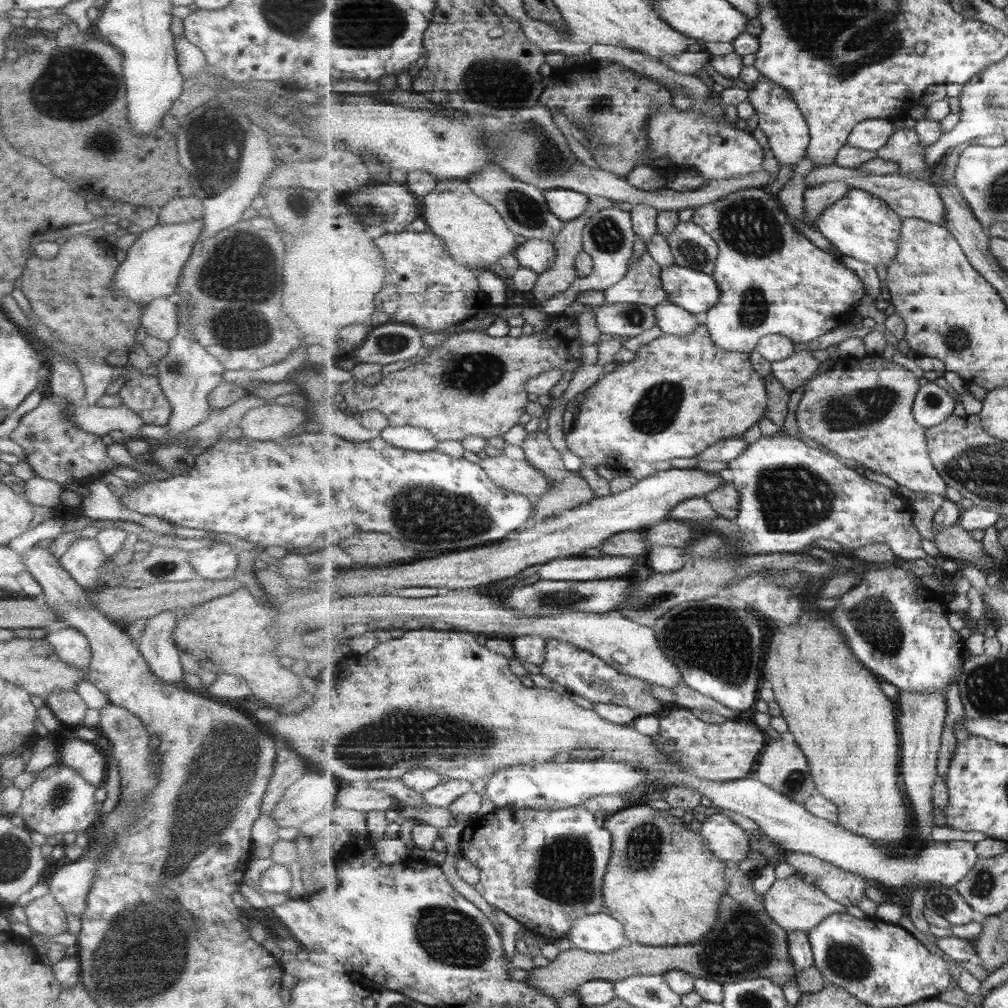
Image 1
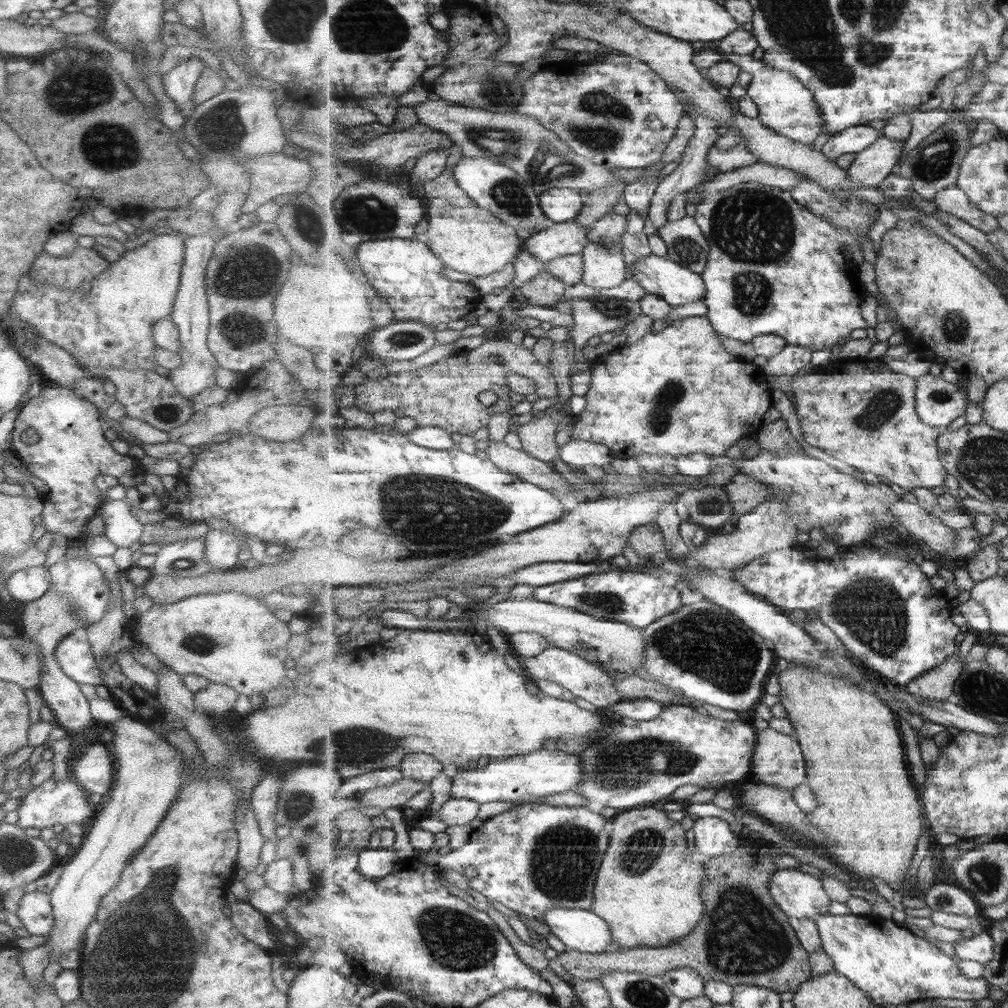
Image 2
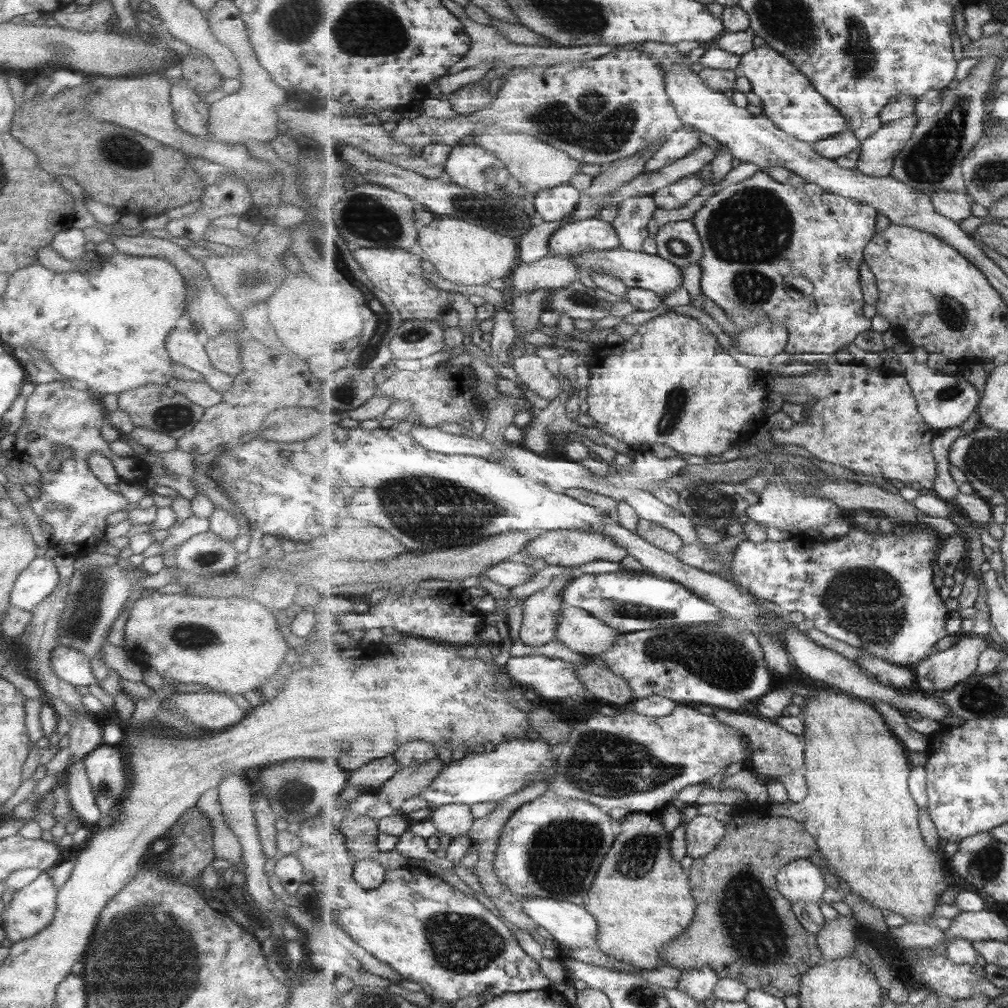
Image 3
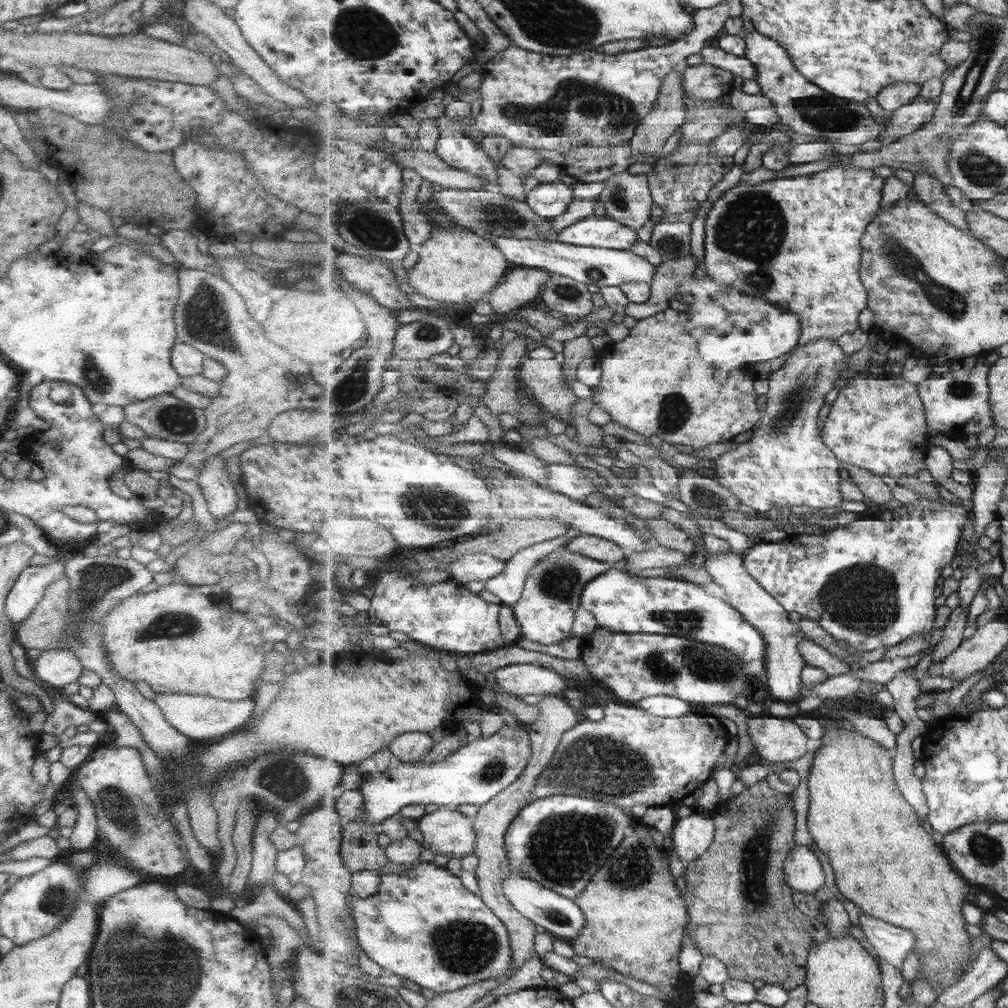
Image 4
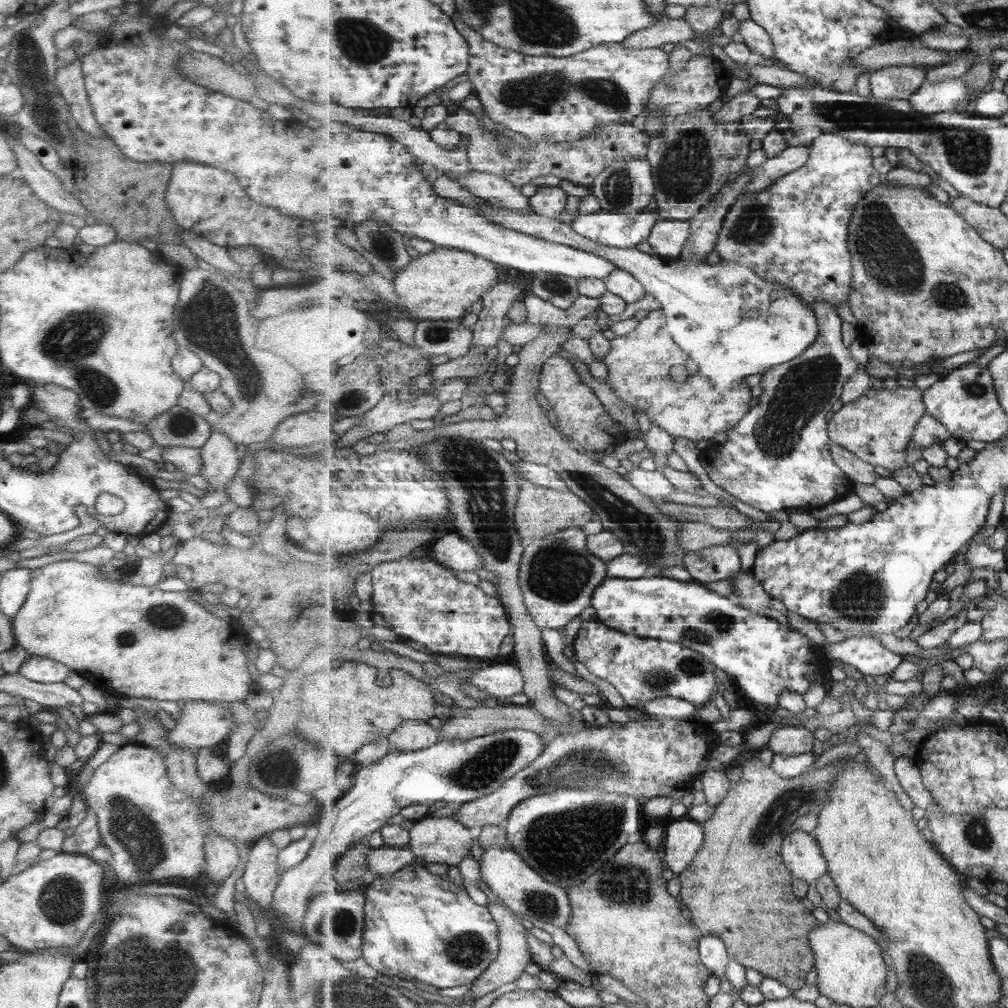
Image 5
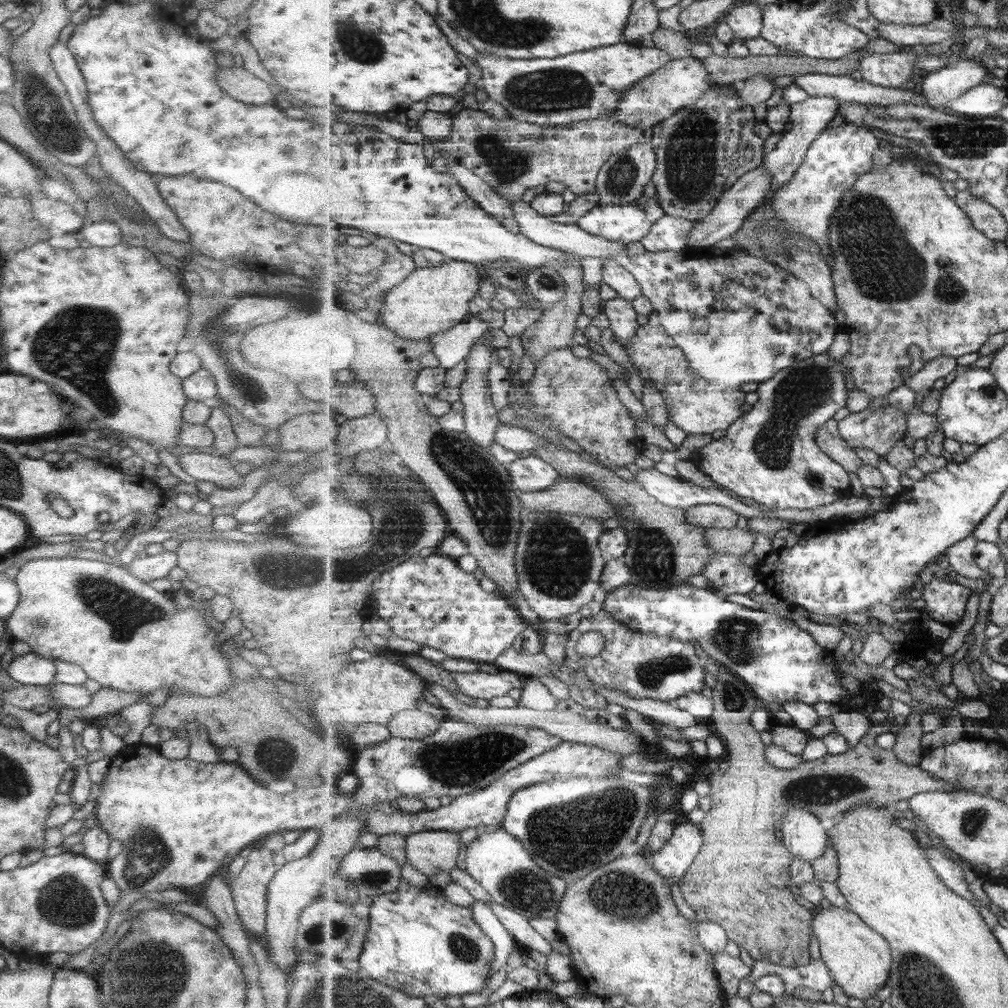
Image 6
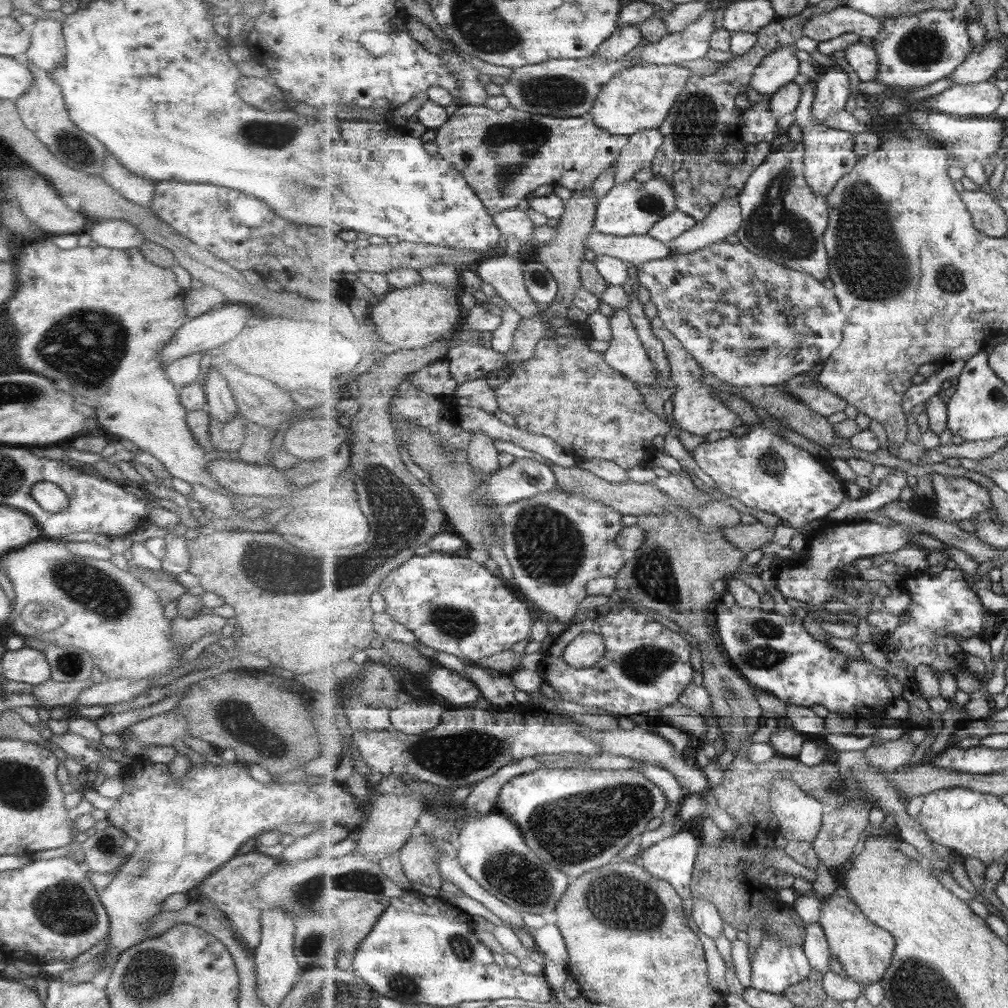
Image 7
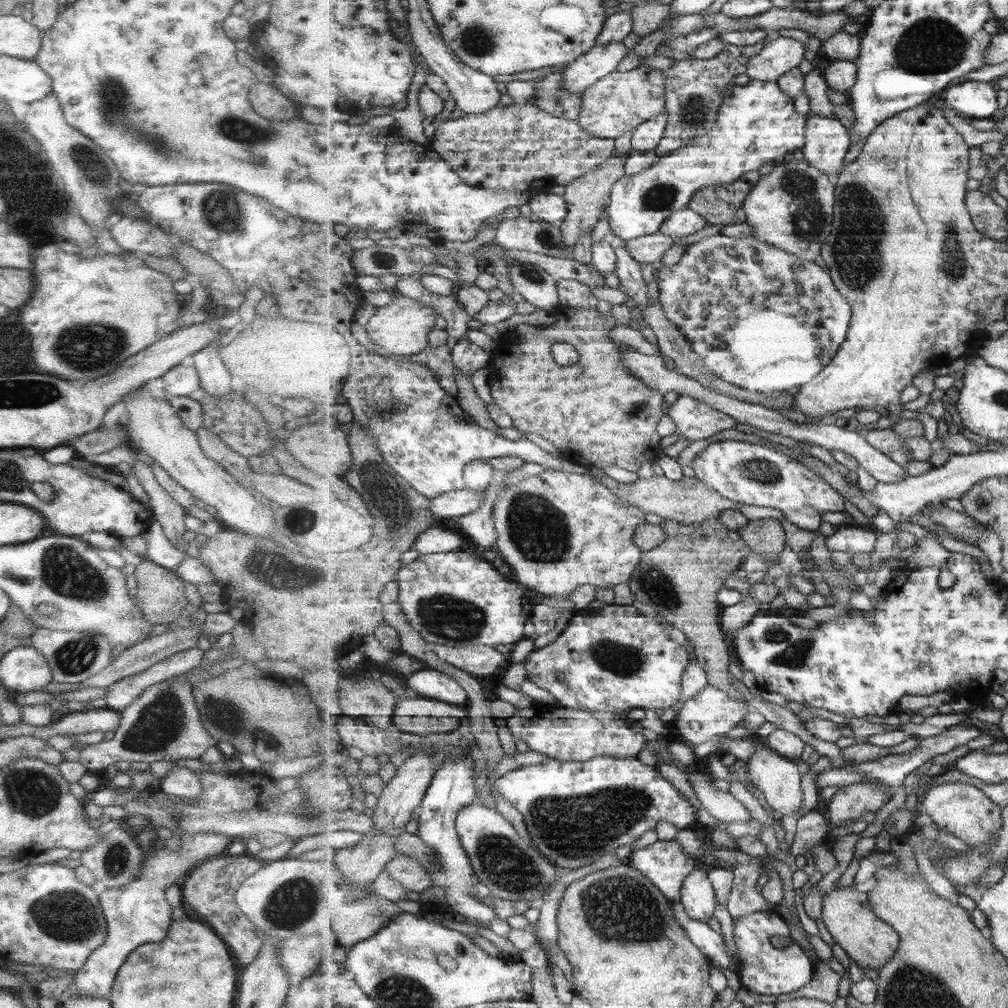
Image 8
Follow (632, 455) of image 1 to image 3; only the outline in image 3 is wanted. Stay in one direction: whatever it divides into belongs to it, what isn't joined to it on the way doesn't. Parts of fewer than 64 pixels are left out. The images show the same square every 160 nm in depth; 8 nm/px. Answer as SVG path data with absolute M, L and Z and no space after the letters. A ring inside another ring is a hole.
M666 312L637 326L636 333L613 352L589 361L591 380L587 388L588 411L597 427L631 448L641 450L645 444L664 444L679 454L697 456L721 455L732 446L746 440L760 426L767 425L766 374L741 366L731 354L726 354L719 340L701 320Z

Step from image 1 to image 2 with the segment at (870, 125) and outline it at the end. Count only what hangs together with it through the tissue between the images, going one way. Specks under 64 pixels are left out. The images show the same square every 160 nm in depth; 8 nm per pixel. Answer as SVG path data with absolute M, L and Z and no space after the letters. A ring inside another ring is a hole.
M868 125L846 128L840 134L832 135L822 146L822 153L831 160L849 153L861 153L880 139L881 130Z

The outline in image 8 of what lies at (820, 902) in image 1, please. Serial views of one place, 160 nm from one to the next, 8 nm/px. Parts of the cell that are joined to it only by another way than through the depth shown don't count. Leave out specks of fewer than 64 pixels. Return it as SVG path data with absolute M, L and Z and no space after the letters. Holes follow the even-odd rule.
M751 734L749 739L758 748L753 754L753 759L747 762L752 783L764 795L771 809L781 813L782 816L797 814L801 810L801 806L805 804L805 794L803 794L803 788L801 788L803 786L801 778L804 775L799 772L797 762L781 756L779 752L769 747L766 739L760 738L756 734Z

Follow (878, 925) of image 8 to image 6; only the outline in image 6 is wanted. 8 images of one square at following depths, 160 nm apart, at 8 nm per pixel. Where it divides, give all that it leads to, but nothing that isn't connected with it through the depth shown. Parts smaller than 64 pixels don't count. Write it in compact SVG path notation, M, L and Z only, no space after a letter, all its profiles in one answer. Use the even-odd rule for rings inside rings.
M834 905L829 909L818 909L812 929L833 981L848 997L865 1001L876 997L879 990L889 983L893 964L891 945L887 938L873 930L855 911L849 912Z

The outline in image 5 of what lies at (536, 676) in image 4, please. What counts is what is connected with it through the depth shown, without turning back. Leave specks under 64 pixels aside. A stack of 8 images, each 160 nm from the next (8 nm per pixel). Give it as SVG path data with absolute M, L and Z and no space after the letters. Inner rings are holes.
M513 661L496 662L481 668L470 676L470 682L478 686L481 692L502 698L524 693L526 685L524 672Z

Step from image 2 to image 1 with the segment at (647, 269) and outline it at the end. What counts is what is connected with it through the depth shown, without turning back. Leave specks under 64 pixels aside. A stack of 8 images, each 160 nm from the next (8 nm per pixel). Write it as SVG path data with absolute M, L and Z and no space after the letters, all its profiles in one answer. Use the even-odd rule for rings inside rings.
M678 266L662 268L661 284L669 301L693 314L707 312L721 301L721 288L715 278L697 269Z

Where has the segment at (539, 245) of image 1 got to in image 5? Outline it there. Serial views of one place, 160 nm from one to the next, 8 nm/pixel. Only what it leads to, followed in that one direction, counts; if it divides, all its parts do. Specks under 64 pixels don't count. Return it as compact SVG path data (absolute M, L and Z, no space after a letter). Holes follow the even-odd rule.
M602 209L593 214L583 214L577 216L570 226L573 231L585 236L585 239L610 248L633 249L637 244L647 242L650 238L655 224L661 220L657 210L646 210L637 216L627 216L613 212L603 211Z

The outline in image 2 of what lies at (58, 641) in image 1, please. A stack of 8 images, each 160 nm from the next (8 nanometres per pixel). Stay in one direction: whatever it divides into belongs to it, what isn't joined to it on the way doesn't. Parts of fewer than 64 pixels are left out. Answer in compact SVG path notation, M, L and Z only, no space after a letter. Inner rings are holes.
M64 636L53 649L53 656L61 672L77 684L102 684L97 662L86 640Z

